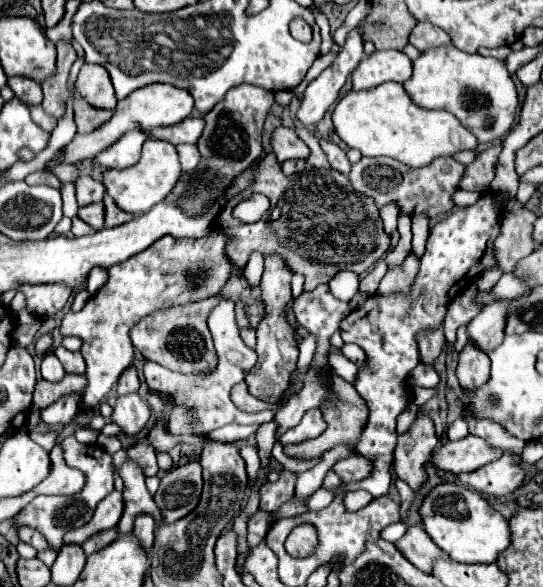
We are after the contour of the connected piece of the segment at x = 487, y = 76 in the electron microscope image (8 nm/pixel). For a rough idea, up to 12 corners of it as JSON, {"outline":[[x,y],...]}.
{"outline":[[427,50],[403,86],[453,112],[483,144],[517,122],[517,90],[497,58]]}

